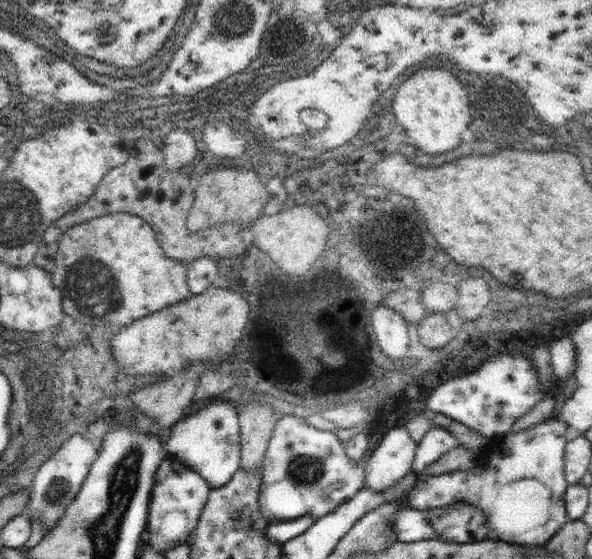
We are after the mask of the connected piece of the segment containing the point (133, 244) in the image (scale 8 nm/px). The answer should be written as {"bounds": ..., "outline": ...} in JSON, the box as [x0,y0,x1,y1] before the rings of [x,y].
{"bounds":[52,214,192,342],"outline":[[[108,214],[62,234],[52,284],[62,294],[64,316],[98,328],[98,332],[104,328],[110,342],[132,320],[186,302],[192,296],[186,272],[186,264],[178,264],[162,252],[154,230],[140,216]]]}

